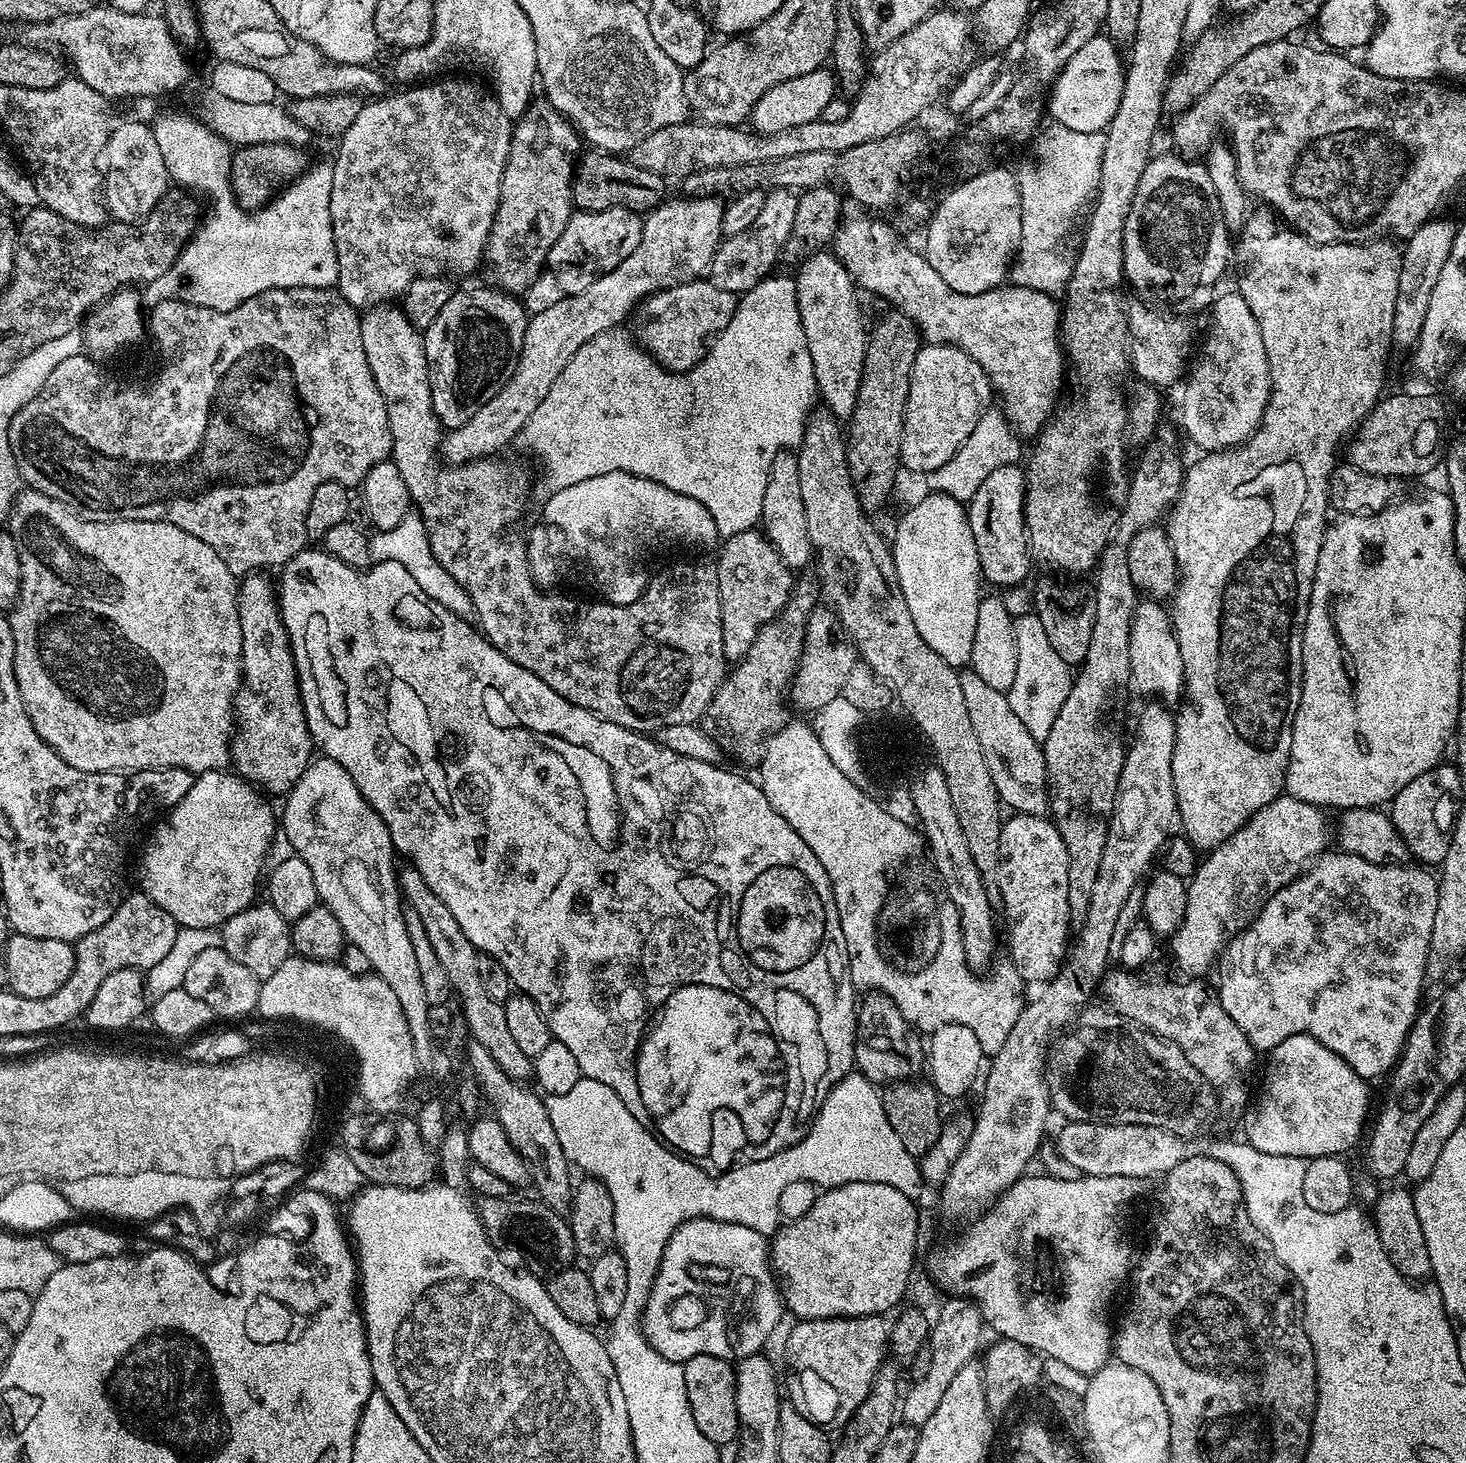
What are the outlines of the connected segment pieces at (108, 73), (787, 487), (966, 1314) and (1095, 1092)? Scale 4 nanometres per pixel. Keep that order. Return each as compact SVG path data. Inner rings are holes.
M97 6L82 14L63 16L45 24L29 24L23 29L23 43L43 48L70 62L75 79L86 82L109 101L123 96L160 96L172 92L188 80L188 60L179 40L172 37L163 15L123 12L111 6Z
M791 451L779 452L770 466L766 494L762 494L760 524L768 541L778 550L782 562L793 570L809 567L814 553L806 534L806 506L802 506L802 489L798 487L798 462Z
M948 1298L948 1301L940 1308L940 1313L934 1316L930 1324L930 1335L926 1345L928 1352L928 1369L921 1374L920 1380L912 1384L912 1389L905 1391L898 1412L903 1423L924 1424L938 1410L938 1402L946 1394L950 1381L958 1375L962 1366L973 1363L981 1351L980 1339L986 1333L984 1316L980 1313L980 1307L971 1298Z
M1085 1007L1078 1017L1079 1023L1069 1027L1047 1053L1046 1079L1051 1107L1055 1111L1057 1108L1068 1122L1085 1120L1095 1124L1145 1124L1170 1130L1175 1136L1199 1137L1212 1111L1217 1111L1218 1101L1202 1074L1190 1066L1190 1058L1186 1058L1178 1046L1132 1023L1125 1016L1119 1016L1107 1007L1092 1007Z

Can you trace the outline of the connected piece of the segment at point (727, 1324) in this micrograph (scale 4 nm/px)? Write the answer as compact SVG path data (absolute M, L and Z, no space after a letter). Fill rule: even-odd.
M696 1216L678 1226L670 1242L666 1242L660 1269L644 1307L642 1327L650 1346L675 1364L683 1364L698 1354L714 1354L723 1360L739 1362L763 1349L760 1347L780 1324L780 1308L782 1312L782 1293L772 1271L770 1244L765 1236L750 1226Z

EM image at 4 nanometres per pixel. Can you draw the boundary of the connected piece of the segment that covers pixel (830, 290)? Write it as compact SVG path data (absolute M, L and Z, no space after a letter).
M824 250L813 251L803 259L794 276L799 317L814 365L817 395L837 419L846 420L851 417L857 401L868 332L862 320L856 282L835 253L820 251Z

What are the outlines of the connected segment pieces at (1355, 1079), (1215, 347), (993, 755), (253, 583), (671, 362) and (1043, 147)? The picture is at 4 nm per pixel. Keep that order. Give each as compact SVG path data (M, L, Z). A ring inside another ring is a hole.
M1291 1035L1285 1041L1280 1042L1278 1046L1271 1049L1266 1056L1266 1066L1262 1076L1262 1084L1258 1086L1253 1104L1245 1111L1243 1139L1247 1147L1251 1150L1262 1150L1262 1154L1282 1154L1283 1156L1297 1156L1305 1162L1313 1160L1315 1156L1338 1156L1348 1154L1348 1151L1356 1144L1356 1139L1363 1137L1366 1132L1366 1123L1370 1116L1370 1090L1369 1083L1364 1081L1358 1073L1340 1056L1334 1054L1329 1047L1322 1042L1318 1042L1312 1035ZM1340 1116L1360 1116L1360 1120L1340 1120Z
M1239 291L1224 292L1215 297L1210 305L1210 313L1212 312L1212 321L1208 324L1208 333L1204 336L1204 345L1199 345L1198 351L1195 353L1194 359L1190 364L1190 371L1187 373L1186 379L1183 381L1184 401L1180 404L1180 420L1184 423L1184 432L1200 447L1204 452L1221 452L1223 448L1233 448L1235 444L1243 444L1256 433L1256 429L1260 427L1262 422L1262 414L1268 405L1270 398L1270 370L1266 362L1266 346L1262 346L1262 333L1258 330L1258 322L1254 322L1254 314L1250 314L1250 306L1246 306L1246 298L1242 298Z
M971 670L961 671L960 681L966 711L970 713L974 734L978 734L982 758L986 758L986 767L990 770L990 778L994 778L1001 805L1008 807L1009 804L1016 814L1047 817L1050 812L1050 785L1041 741L1034 739L1018 720L1005 693L982 682L982 678Z
M249 574L239 581L236 589L238 618L242 626L242 654L230 764L235 775L243 776L257 789L265 793L287 794L312 763L314 745L306 722L306 710L302 706L300 679L290 638L280 617L278 588L264 576L267 575Z
M708 278L670 286L654 293L639 305L634 316L635 339L669 372L689 372L726 330L737 303L736 294L718 290Z
M1053 123L1051 127L1045 127L1035 137L1036 157L1018 168L1022 238L1012 261L1010 280L1018 286L1026 286L1056 298L1067 289L1072 277L1074 260L1070 252L1068 256L1068 248L1064 243L1076 224L1076 215L1085 211L1100 184L1106 135L1104 132L1082 134L1082 130L1070 130L1058 123Z

